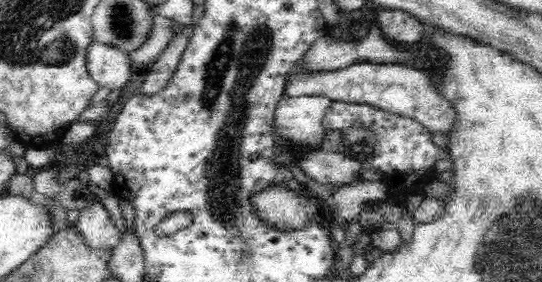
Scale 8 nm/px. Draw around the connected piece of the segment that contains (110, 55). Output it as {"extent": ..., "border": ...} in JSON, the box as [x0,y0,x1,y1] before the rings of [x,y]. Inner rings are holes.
{"extent":[88,41,131,91],"border":[[[96,41],[88,47],[88,71],[90,77],[100,85],[114,91],[124,87],[131,78],[131,62],[126,53]]]}

